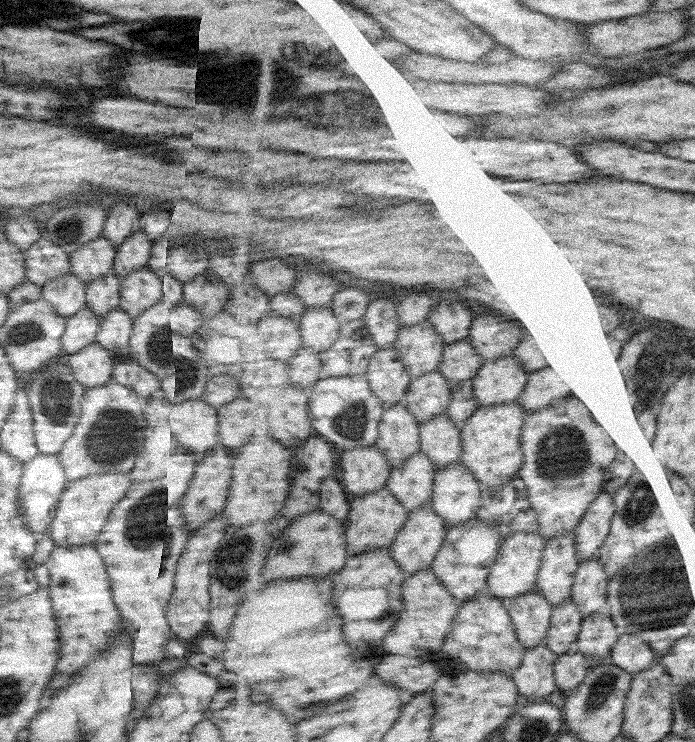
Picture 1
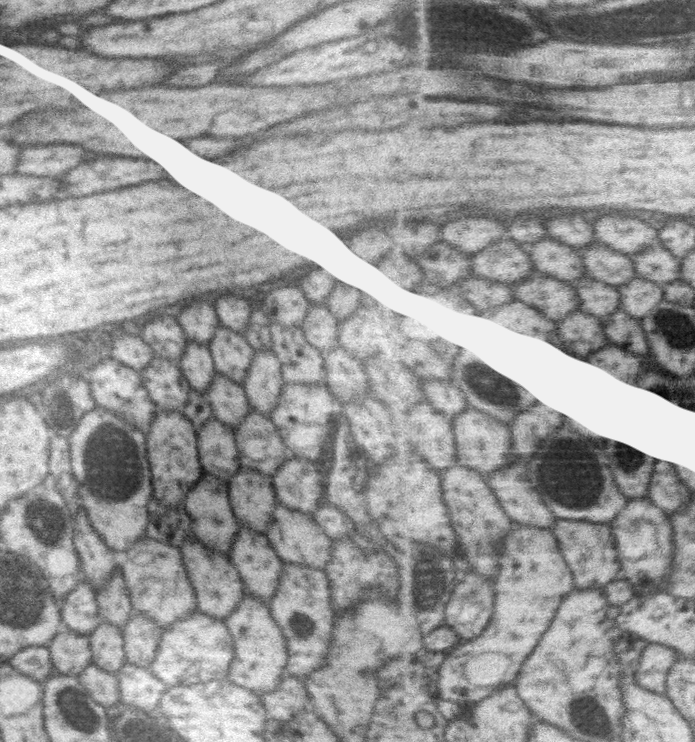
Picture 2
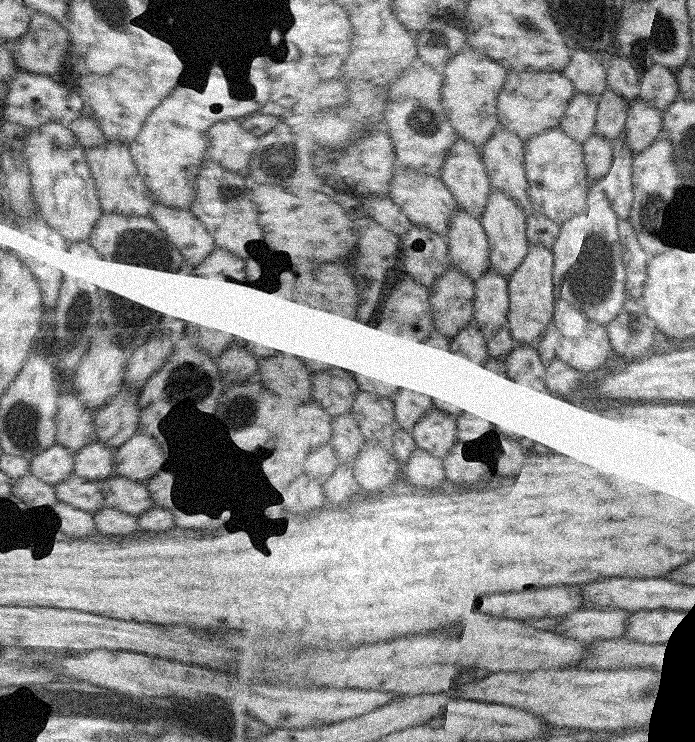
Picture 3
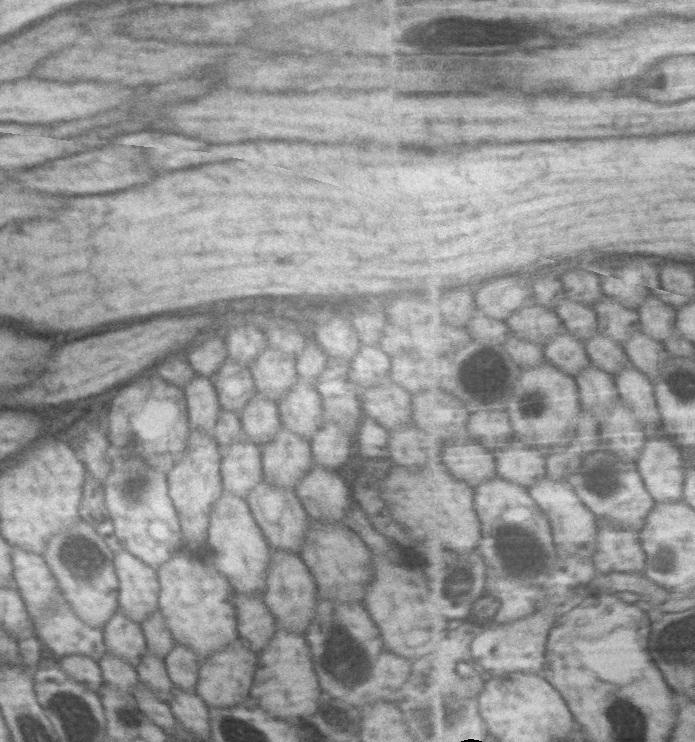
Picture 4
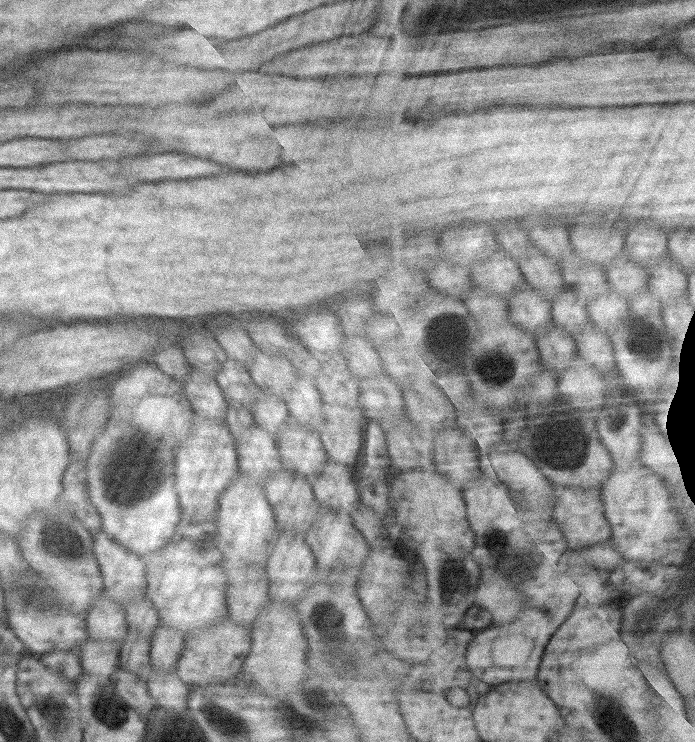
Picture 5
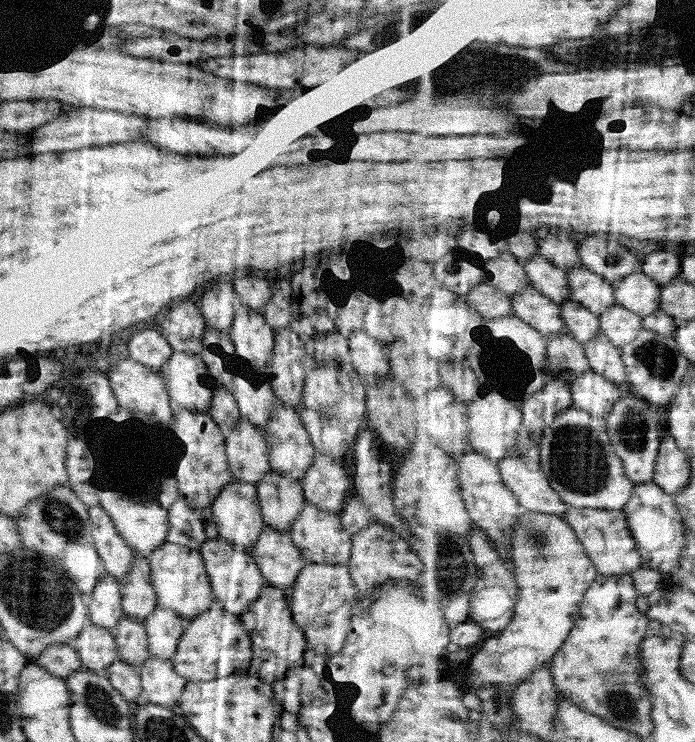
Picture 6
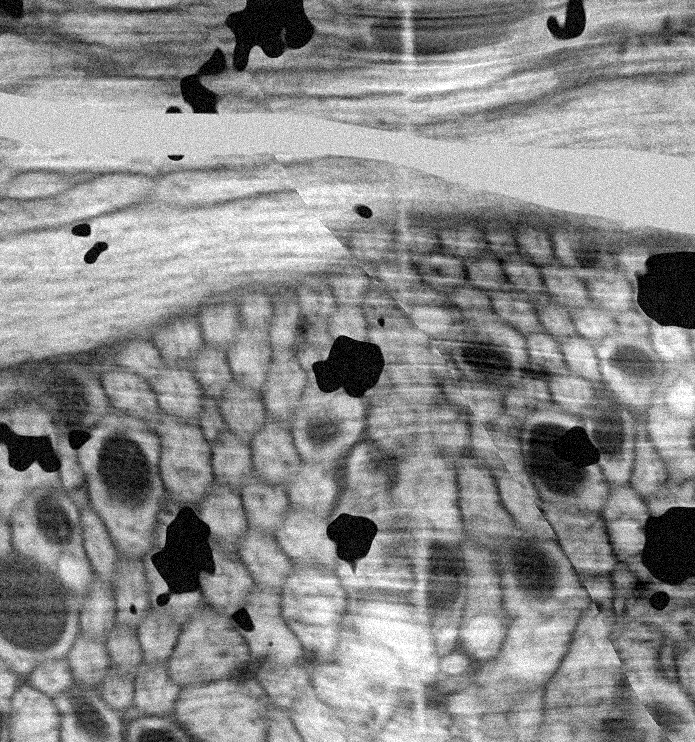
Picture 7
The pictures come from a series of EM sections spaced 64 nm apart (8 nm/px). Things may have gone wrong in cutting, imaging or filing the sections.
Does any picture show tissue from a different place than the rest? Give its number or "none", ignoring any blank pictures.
none

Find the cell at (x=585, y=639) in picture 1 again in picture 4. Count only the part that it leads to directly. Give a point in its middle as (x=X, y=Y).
(x=120, y=677)

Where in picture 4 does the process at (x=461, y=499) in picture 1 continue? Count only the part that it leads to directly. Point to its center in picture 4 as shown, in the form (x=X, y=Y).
(x=239, y=551)

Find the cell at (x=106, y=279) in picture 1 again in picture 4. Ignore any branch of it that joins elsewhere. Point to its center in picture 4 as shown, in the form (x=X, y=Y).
(x=604, y=352)

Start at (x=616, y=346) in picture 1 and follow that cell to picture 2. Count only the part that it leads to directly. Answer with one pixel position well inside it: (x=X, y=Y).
(x=115, y=387)

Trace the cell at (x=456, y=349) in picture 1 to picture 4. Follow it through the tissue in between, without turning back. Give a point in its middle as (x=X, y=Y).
(x=236, y=392)

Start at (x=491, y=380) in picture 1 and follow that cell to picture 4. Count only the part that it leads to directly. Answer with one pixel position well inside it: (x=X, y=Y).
(x=204, y=410)

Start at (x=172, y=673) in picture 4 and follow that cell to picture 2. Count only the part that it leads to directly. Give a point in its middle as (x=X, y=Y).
(x=141, y=637)

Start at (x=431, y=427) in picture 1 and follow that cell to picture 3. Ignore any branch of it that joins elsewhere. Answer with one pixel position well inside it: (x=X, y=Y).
(x=491, y=302)

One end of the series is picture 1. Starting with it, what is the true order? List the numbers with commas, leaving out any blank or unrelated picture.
1, 7, 6, 2, 3, 5, 4

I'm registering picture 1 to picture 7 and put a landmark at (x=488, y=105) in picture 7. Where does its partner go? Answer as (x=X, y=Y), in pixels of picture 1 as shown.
(x=180, y=132)

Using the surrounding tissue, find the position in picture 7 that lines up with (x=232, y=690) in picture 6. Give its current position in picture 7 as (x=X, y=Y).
(x=228, y=694)

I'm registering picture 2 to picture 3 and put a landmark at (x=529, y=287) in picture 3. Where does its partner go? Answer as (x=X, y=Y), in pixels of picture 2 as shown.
(x=178, y=474)

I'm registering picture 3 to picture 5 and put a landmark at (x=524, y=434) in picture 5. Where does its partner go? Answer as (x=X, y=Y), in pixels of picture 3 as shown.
(x=174, y=265)

